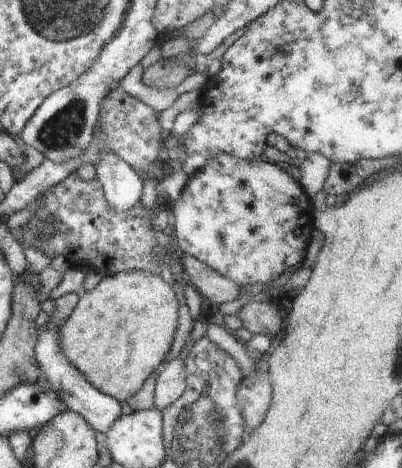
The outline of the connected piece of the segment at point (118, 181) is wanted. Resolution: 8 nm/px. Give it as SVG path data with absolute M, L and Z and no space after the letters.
M104 148L95 168L95 178L101 182L104 198L114 212L123 212L140 202L144 183L130 164Z

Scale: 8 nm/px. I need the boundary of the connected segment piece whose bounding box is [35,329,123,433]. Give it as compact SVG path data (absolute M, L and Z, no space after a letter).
M47 329L38 335L35 344L35 358L38 363L38 368L48 381L47 386L49 389L52 390L52 392L56 392L58 398L68 406L69 410L80 414L96 432L108 432L110 426L123 415L120 402L96 390L96 388L86 380L84 374L66 360L66 356L64 356L62 350L60 350L59 332Z

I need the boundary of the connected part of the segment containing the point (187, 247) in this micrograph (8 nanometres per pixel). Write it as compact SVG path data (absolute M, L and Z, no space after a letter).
M220 152L210 156L204 168L189 177L180 198L172 204L174 247L241 287L245 284L268 286L284 272L293 272L301 265L310 241L310 230L301 230L300 218L308 218L314 211L302 186L276 164L264 158L247 161Z

